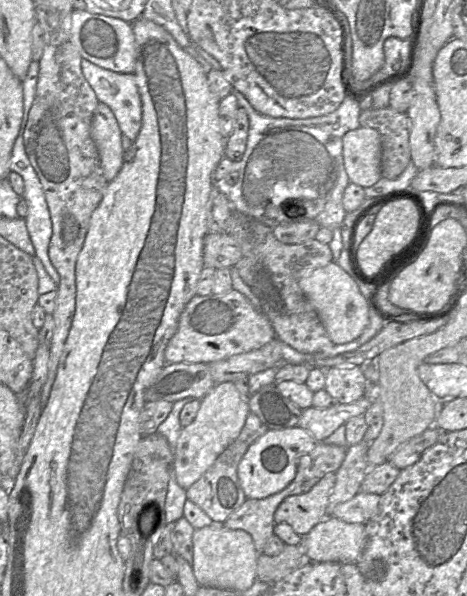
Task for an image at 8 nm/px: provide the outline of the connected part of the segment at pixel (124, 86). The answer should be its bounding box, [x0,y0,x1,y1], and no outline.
[81,58,142,141]

